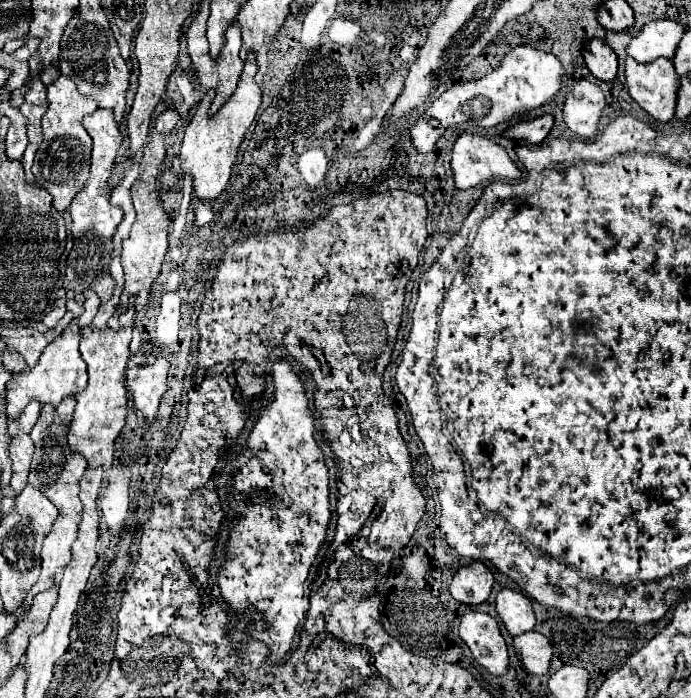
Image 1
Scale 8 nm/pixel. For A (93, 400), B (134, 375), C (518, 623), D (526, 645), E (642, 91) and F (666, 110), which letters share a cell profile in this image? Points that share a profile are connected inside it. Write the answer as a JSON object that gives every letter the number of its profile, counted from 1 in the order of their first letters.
{"A":1,"B":2,"C":3,"D":4,"E":5,"F":5}

